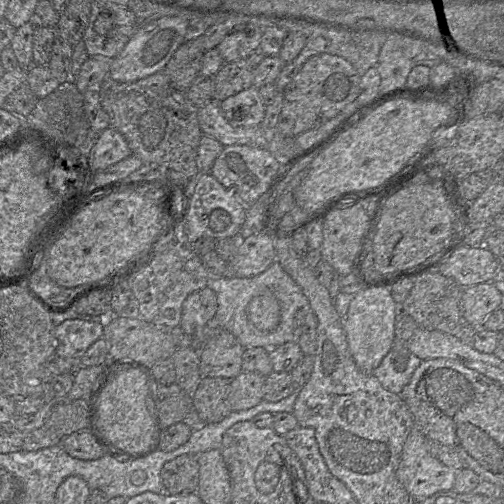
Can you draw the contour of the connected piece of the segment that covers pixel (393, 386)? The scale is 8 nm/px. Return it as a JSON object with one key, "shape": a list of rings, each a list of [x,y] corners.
{"shape":[[[389,352],[383,358],[380,365],[373,371],[373,375],[385,389],[396,394],[401,394],[422,361],[422,359],[411,353],[406,368],[403,371],[398,371],[395,368],[394,355]]]}

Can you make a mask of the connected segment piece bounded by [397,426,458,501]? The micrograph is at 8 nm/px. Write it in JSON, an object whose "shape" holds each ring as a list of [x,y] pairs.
{"shape":[[[415,426],[405,441],[397,469],[397,478],[412,499],[421,501],[438,492],[453,490],[457,472],[442,464],[430,453],[430,441]]]}

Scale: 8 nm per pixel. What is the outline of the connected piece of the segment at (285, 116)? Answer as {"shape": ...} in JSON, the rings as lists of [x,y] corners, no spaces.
{"shape":[[[324,53],[311,57],[284,89],[284,101],[277,130],[285,137],[296,137],[325,124],[347,106],[356,103],[361,75],[346,59]]]}

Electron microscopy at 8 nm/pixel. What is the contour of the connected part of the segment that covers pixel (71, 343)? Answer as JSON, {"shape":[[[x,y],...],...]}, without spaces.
{"shape":[[[68,319],[55,327],[59,357],[80,359],[86,350],[104,334],[104,322]]]}

